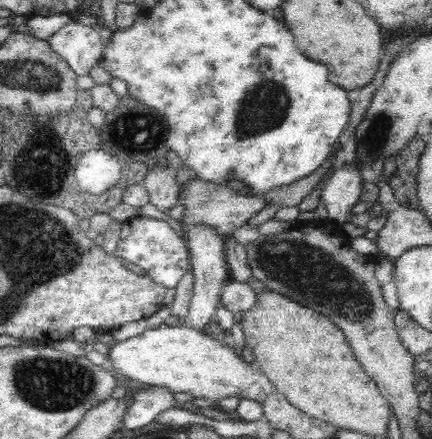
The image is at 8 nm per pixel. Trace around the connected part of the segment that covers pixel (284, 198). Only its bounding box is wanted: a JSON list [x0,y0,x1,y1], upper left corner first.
[246,161,330,228]

